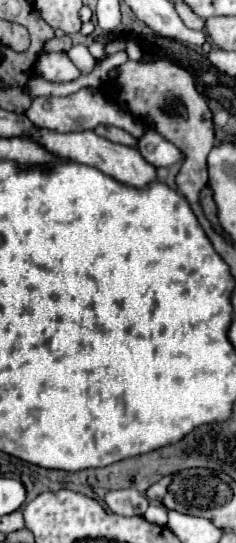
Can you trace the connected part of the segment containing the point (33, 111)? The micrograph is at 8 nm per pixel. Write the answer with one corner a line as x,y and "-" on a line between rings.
82,88
76,94
64,96
64,98
46,98
38,96
32,100
32,106
24,112
32,124
40,124
40,128
56,128
56,132
84,132
84,130
94,130
98,124
108,124
108,126
118,126
126,132
130,132
134,138
138,138
144,132
144,126
140,120
124,112
114,100
104,98
98,90
92,88

